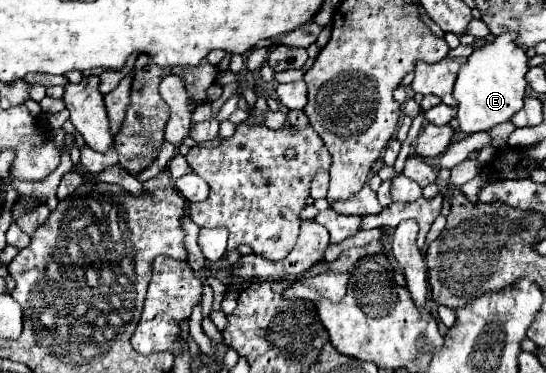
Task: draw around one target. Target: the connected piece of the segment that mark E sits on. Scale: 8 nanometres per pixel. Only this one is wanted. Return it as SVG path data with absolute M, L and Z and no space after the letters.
M505 32L497 36L493 42L475 48L473 54L467 58L467 62L461 66L461 72L455 82L453 96L459 102L457 106L457 120L461 126L461 132L475 134L485 132L499 122L507 122L521 106L525 96L525 74L529 70L527 66L527 54L523 48L515 44L517 32Z

